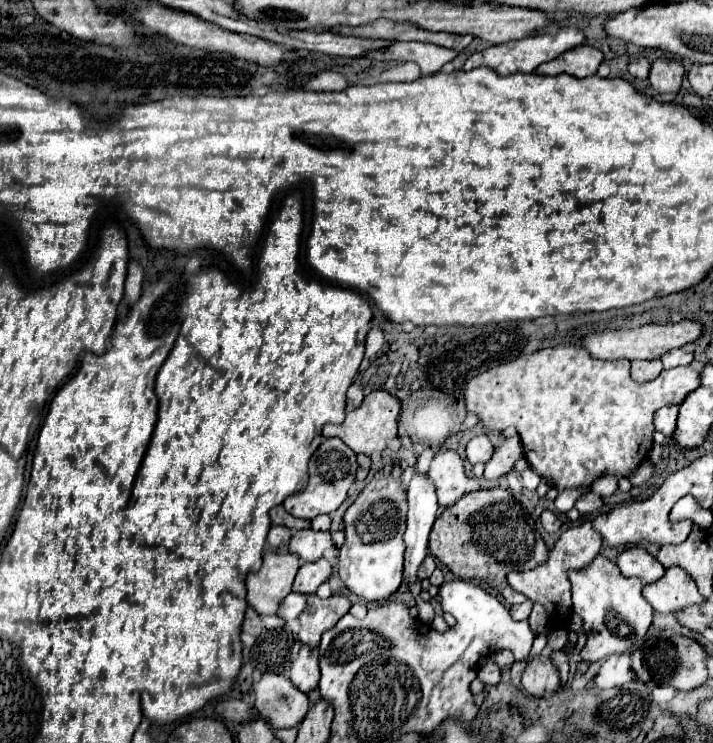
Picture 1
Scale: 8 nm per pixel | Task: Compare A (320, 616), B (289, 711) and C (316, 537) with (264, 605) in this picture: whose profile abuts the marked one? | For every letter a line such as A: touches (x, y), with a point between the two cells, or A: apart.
A: apart
B: apart
C: touches (296, 554)

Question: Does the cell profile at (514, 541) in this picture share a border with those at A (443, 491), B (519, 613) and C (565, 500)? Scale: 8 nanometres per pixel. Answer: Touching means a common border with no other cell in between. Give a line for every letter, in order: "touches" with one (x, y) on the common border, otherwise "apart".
A: touches (459, 499)
B: touches (517, 603)
C: apart

